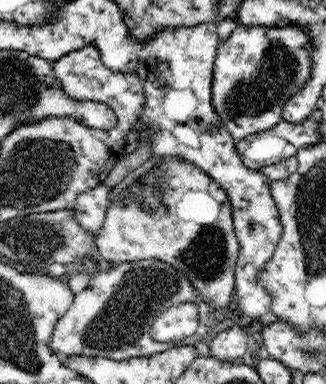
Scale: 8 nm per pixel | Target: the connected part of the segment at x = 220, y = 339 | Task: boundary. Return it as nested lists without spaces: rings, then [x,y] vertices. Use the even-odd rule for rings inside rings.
[[[232,325],[218,333],[209,346],[214,358],[220,361],[241,361],[246,354],[248,336],[240,325]]]

